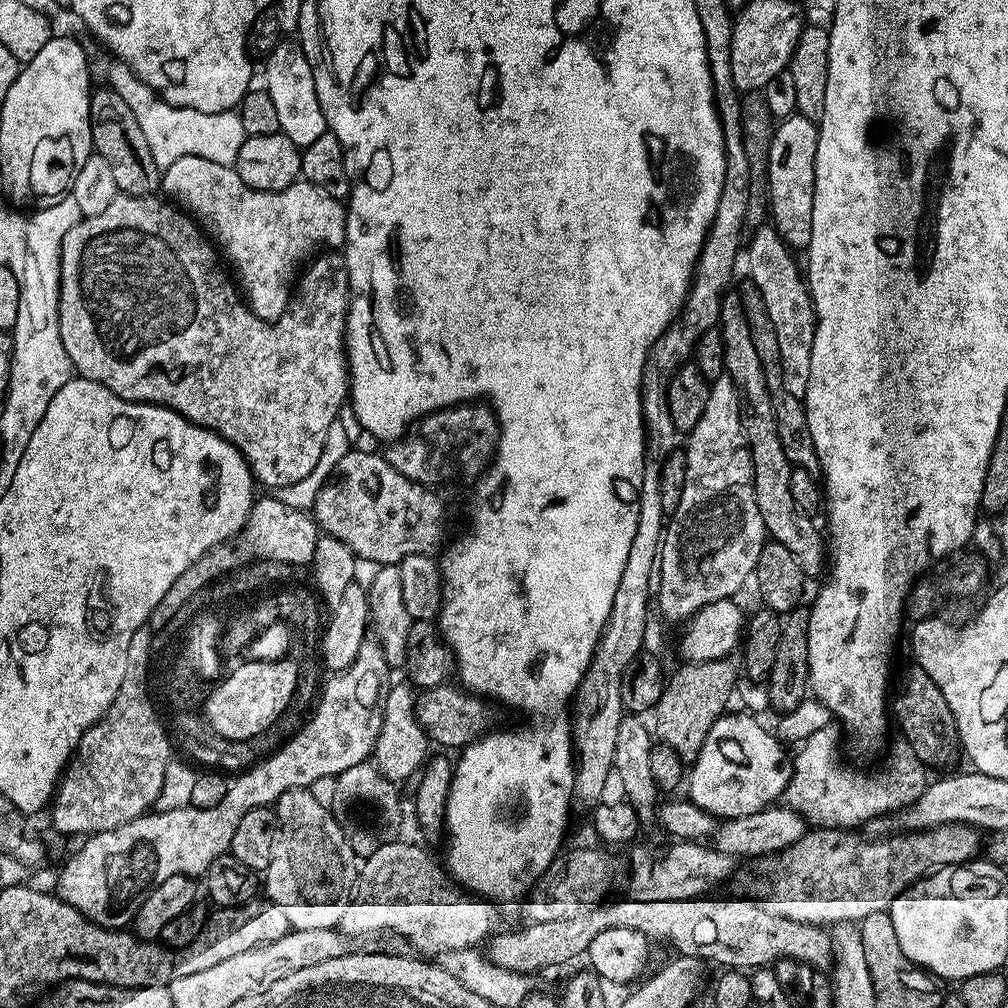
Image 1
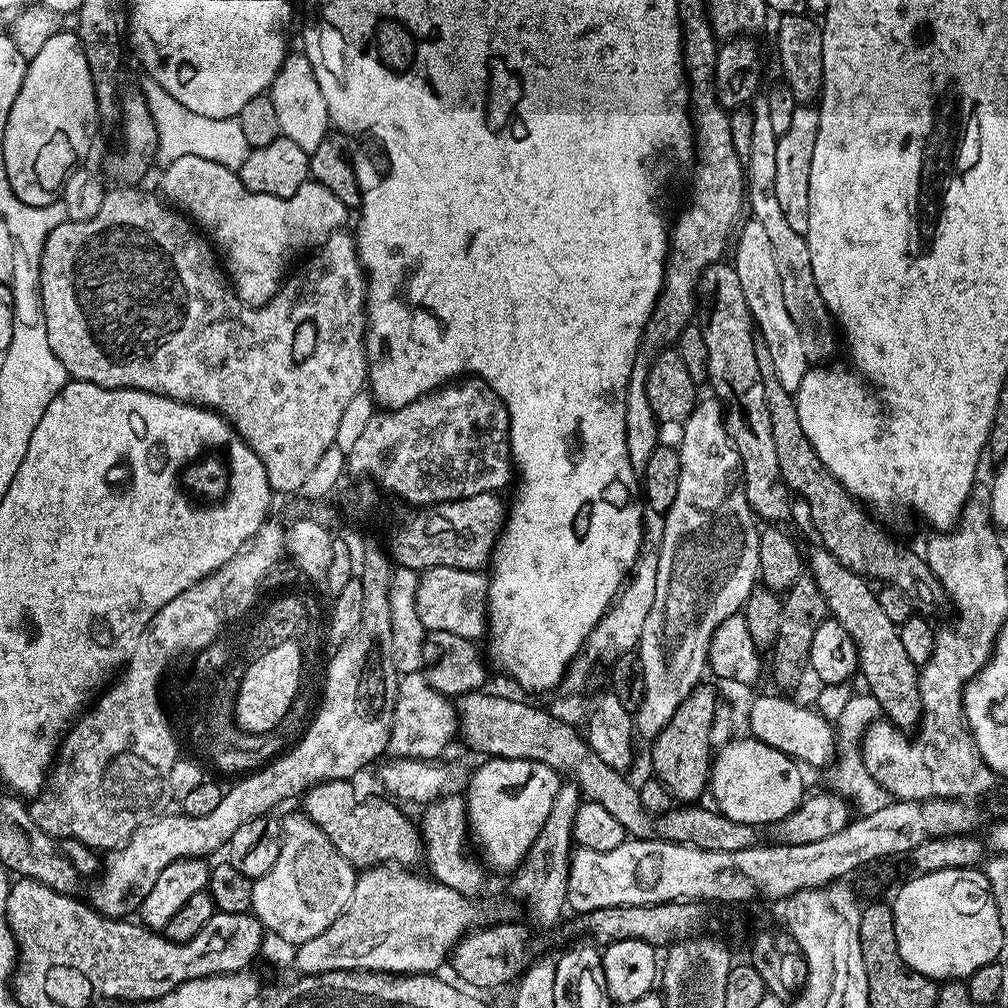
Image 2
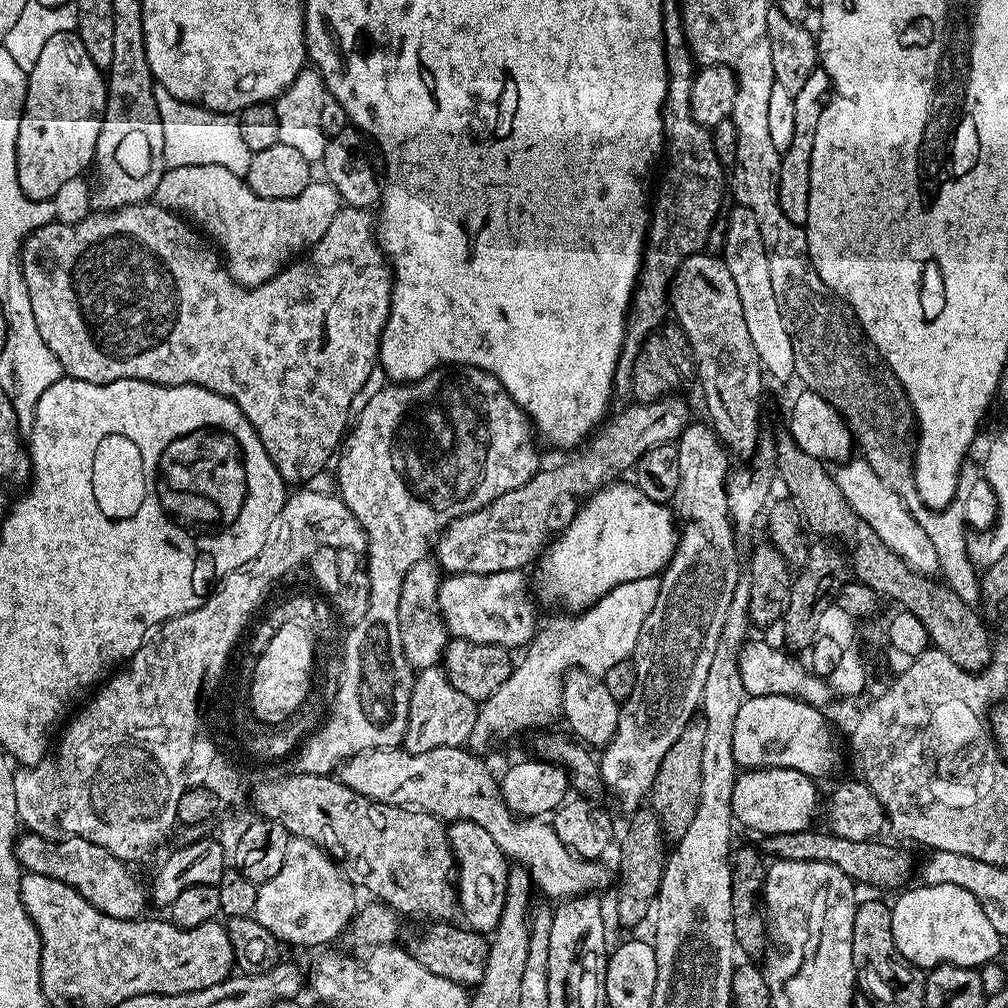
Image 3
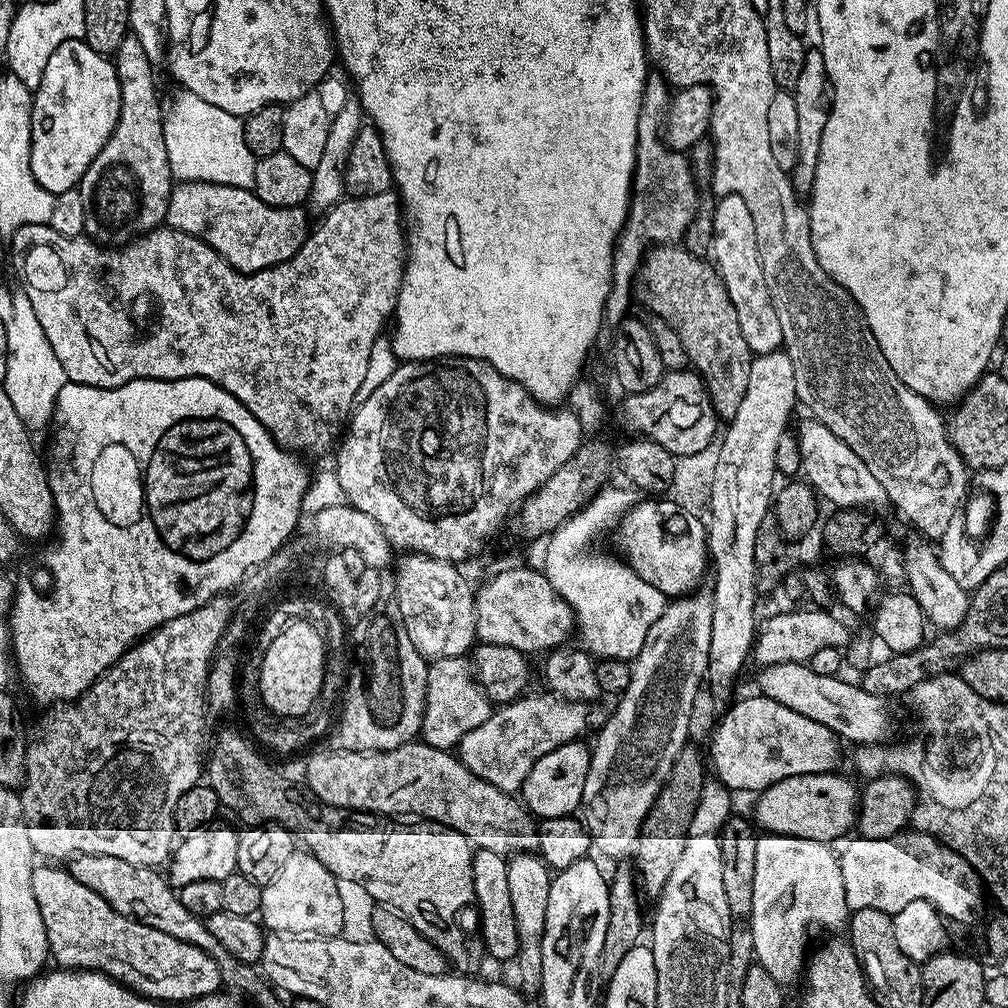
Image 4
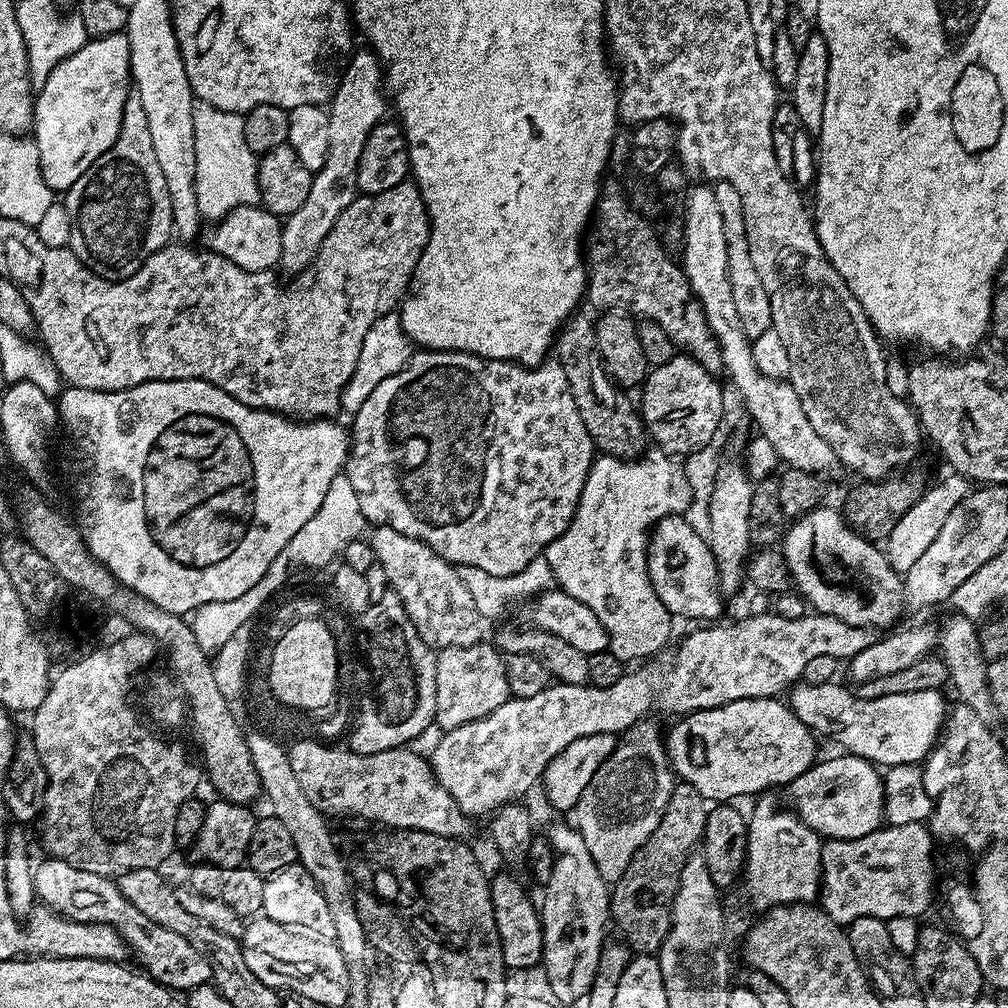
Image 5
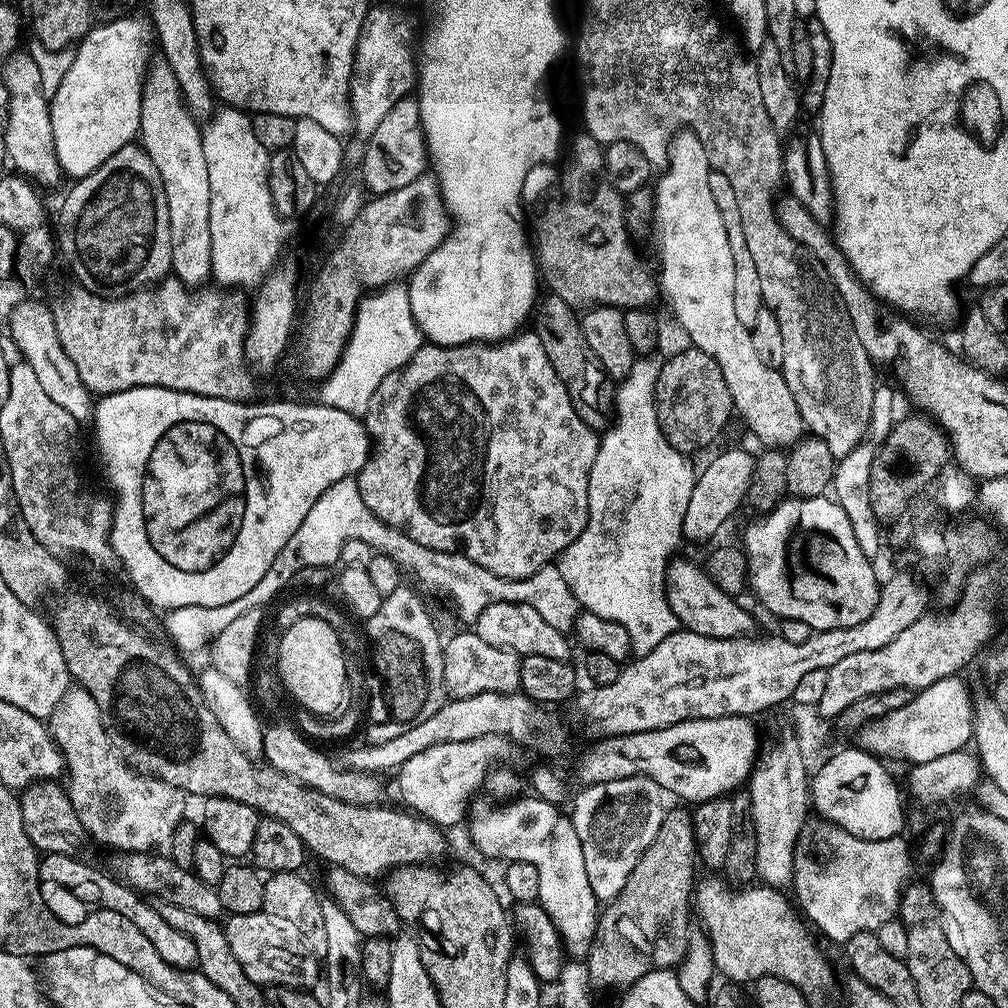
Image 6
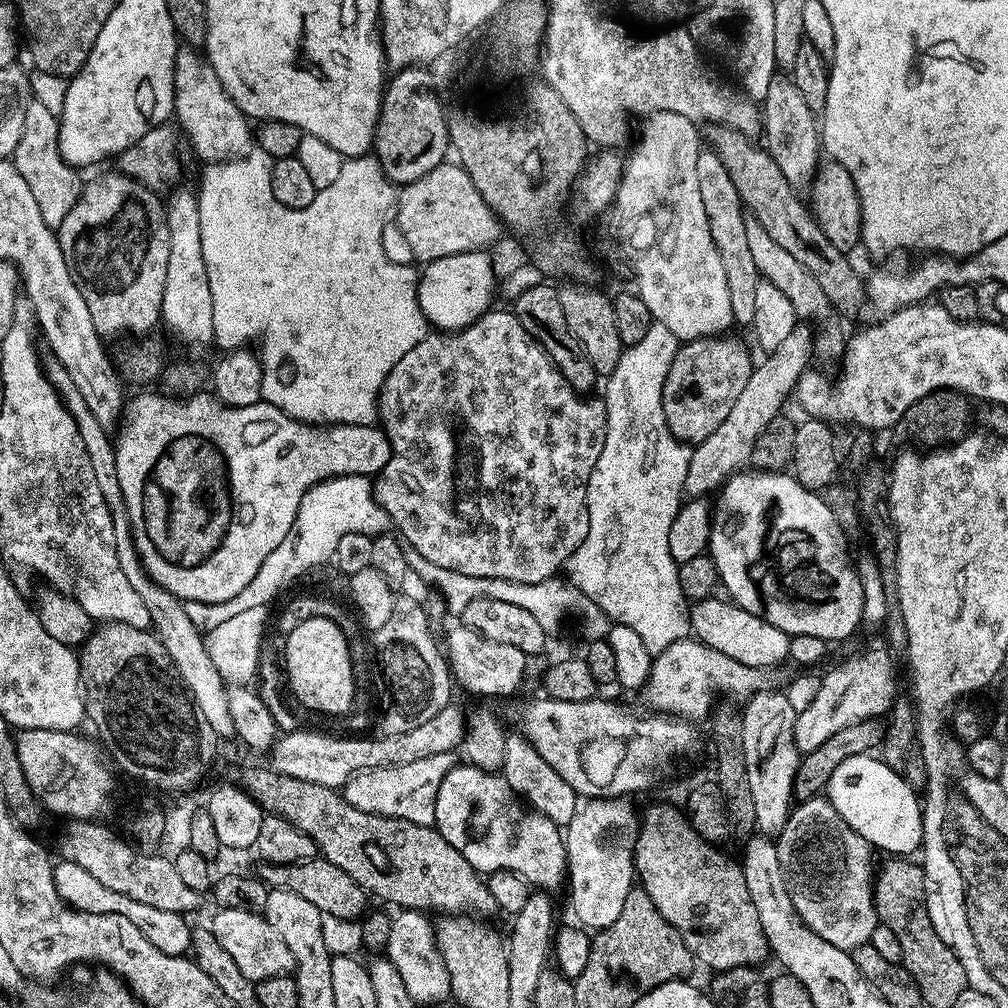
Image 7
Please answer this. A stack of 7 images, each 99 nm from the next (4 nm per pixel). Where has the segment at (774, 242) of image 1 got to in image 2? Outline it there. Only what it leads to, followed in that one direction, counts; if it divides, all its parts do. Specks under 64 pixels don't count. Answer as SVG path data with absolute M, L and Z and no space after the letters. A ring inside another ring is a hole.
M754 218L743 221L734 240L736 257L730 260L731 266L738 274L739 284L746 294L759 339L770 350L770 362L774 362L774 374L778 382L782 382L782 390L795 394L798 386L802 386L802 378L806 378L810 361L802 346L802 338L794 318L790 318L790 310L786 310L786 298L782 298L782 278L778 278L778 266L774 262L774 246L770 246L770 237L762 222ZM744 224L744 229L743 228ZM737 239L737 240L736 240Z

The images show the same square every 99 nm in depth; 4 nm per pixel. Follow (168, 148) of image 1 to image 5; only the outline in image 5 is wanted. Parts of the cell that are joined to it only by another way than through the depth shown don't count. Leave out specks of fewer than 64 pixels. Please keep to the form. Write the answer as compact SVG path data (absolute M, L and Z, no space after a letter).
M200 102L194 107L196 139L196 201L205 221L221 220L227 212L241 206L260 204L256 153L246 146L244 118L241 113L218 110Z

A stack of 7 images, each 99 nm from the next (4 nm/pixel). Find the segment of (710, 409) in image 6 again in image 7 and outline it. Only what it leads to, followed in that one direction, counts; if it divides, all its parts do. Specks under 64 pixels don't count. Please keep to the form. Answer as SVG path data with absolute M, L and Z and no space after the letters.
M723 335L704 336L700 340L690 340L681 343L679 350L674 354L674 362L670 366L670 374L666 374L666 382L662 390L662 406L666 414L668 428L681 442L695 446L702 443L718 426L722 426L722 421L730 413L730 408L734 406L738 396L746 387L746 382L752 374L754 359L750 353L744 349L744 344L740 340L724 340Z

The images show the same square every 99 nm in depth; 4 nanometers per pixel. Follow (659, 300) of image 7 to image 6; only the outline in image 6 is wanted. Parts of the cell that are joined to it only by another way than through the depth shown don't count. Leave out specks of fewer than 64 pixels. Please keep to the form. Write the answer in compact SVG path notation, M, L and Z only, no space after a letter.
M680 130L670 141L670 151L666 157L668 169L655 181L654 190L660 194L660 223L654 226L654 232L664 232L664 252L658 256L658 288L668 299L676 320L682 331L688 335L687 343L691 347L710 354L726 378L730 390L732 407L737 417L748 423L748 428L768 448L791 449L805 439L804 419L786 386L786 378L779 367L762 362L758 350L754 347L752 329L738 322L738 313L734 310L734 254L730 250L730 238L726 234L726 222L718 214L718 205L710 195L710 174L714 171L708 162L708 155L702 142L690 130Z

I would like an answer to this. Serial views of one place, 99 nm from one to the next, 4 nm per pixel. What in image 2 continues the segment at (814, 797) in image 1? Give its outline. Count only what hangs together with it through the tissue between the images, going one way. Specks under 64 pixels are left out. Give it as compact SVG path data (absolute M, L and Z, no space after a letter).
M858 692L848 700L836 722L836 755L826 772L829 782L827 785L837 795L841 795L854 804L856 802L860 808L858 810L862 814L880 810L890 802L888 792L869 774L861 756L861 742L864 740L865 731L872 723L881 719L882 715L883 712L880 703L878 703L878 698L874 698L872 693L869 692L862 692L862 694Z

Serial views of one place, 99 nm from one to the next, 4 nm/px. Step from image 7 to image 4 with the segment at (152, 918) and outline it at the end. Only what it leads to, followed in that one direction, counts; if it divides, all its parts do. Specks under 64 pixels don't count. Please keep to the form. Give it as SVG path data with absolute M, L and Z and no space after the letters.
M48 866L52 868L33 867L30 882L34 885L34 902L38 902L38 910L42 910L42 922L46 922L46 938L48 939L48 950L53 961L57 960L59 967L64 970L83 970L86 972L102 972L105 976L109 976L112 980L117 980L119 984L124 984L131 988L138 996L146 996L150 1000L158 1000L167 1002L167 1000L184 1000L191 1002L197 1000L202 995L210 995L221 991L220 967L214 962L214 958L210 958L210 954L206 954L198 946L182 942L178 938L170 938L170 934L162 934L162 930L154 930L154 926L146 926L137 920L126 918L122 914L118 914L110 906L110 902L106 902L106 898L102 898L98 894L94 894L94 890L90 890L90 886L82 886L82 882L78 882L78 878L74 878L67 870L60 866Z

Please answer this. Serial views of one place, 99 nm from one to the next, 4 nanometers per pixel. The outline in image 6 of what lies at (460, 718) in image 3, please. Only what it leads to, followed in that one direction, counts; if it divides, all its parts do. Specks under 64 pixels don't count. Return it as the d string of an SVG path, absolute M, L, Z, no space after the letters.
M474 630L460 632L443 641L444 649L444 691L449 697L461 700L474 694L487 692L519 692L519 668L521 657L508 648L490 646L482 642Z

